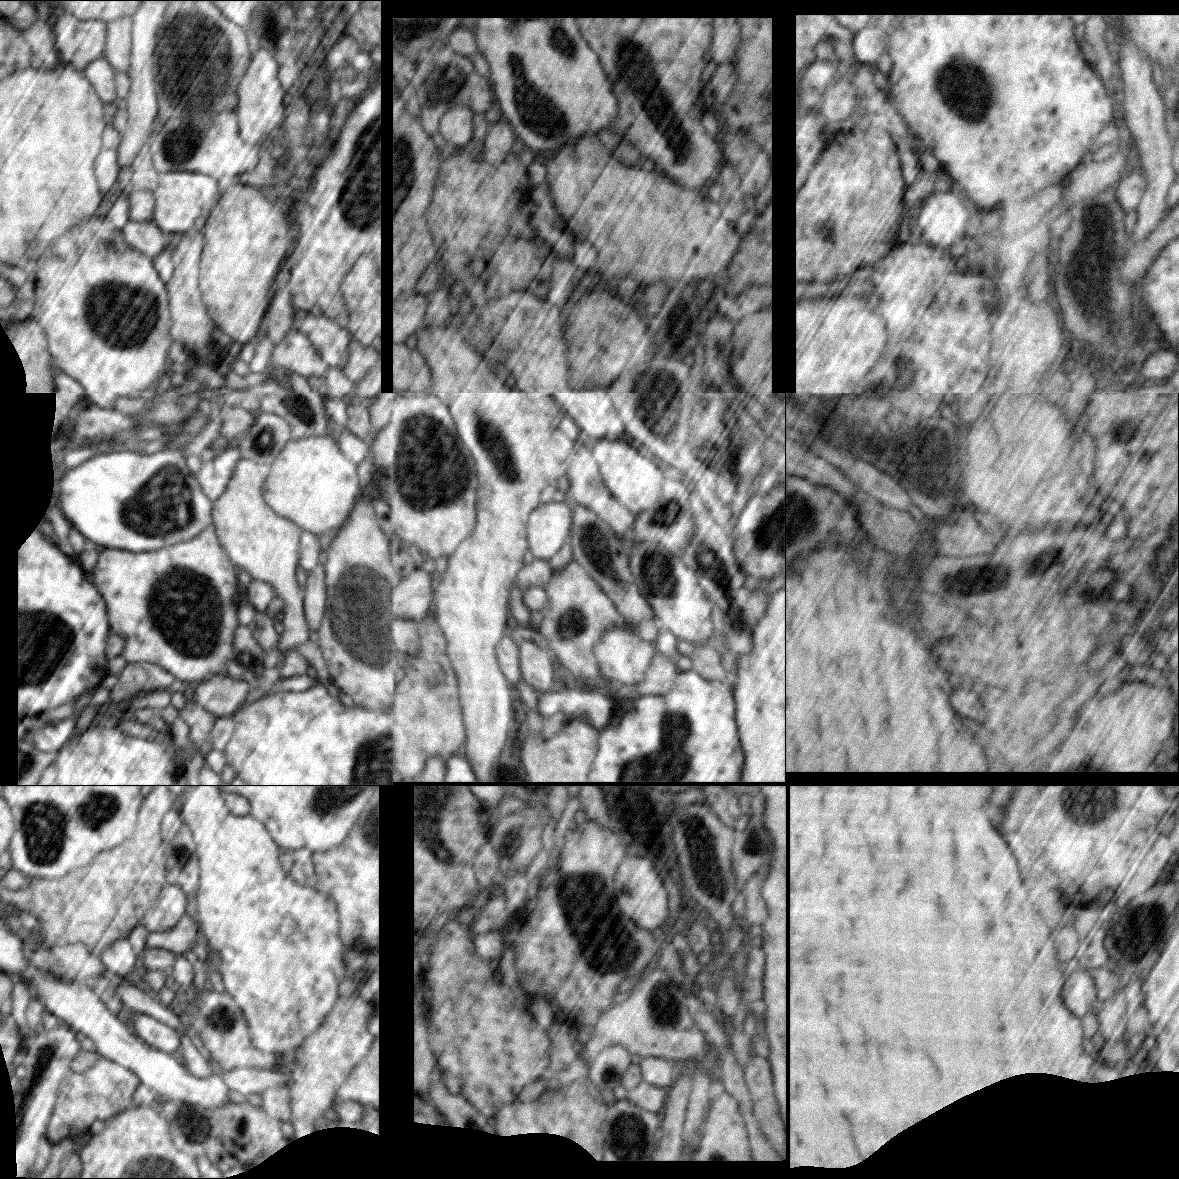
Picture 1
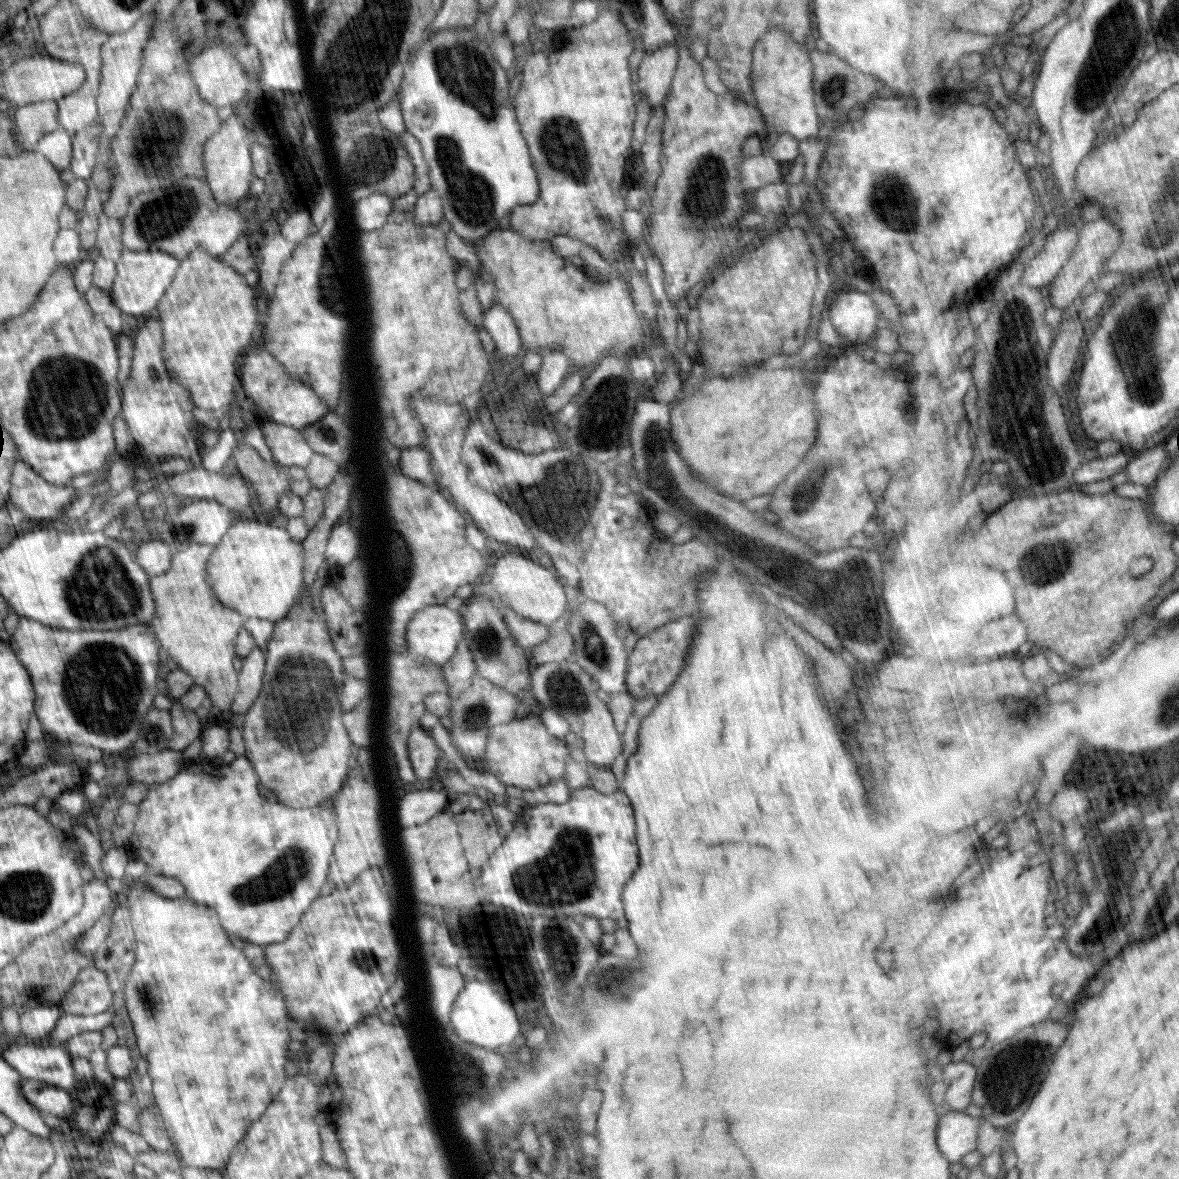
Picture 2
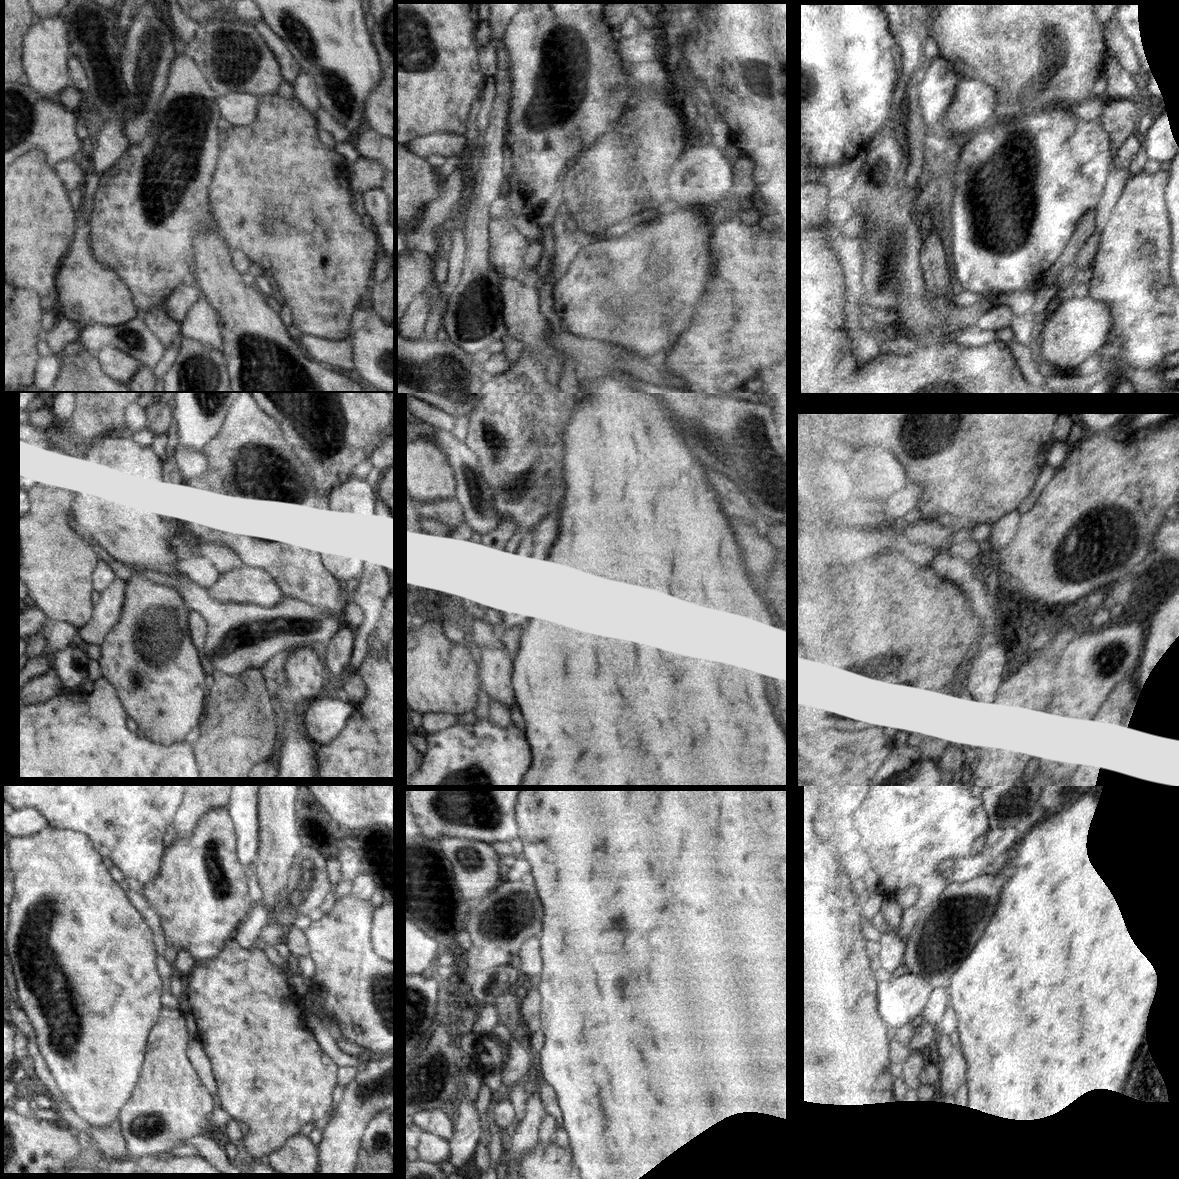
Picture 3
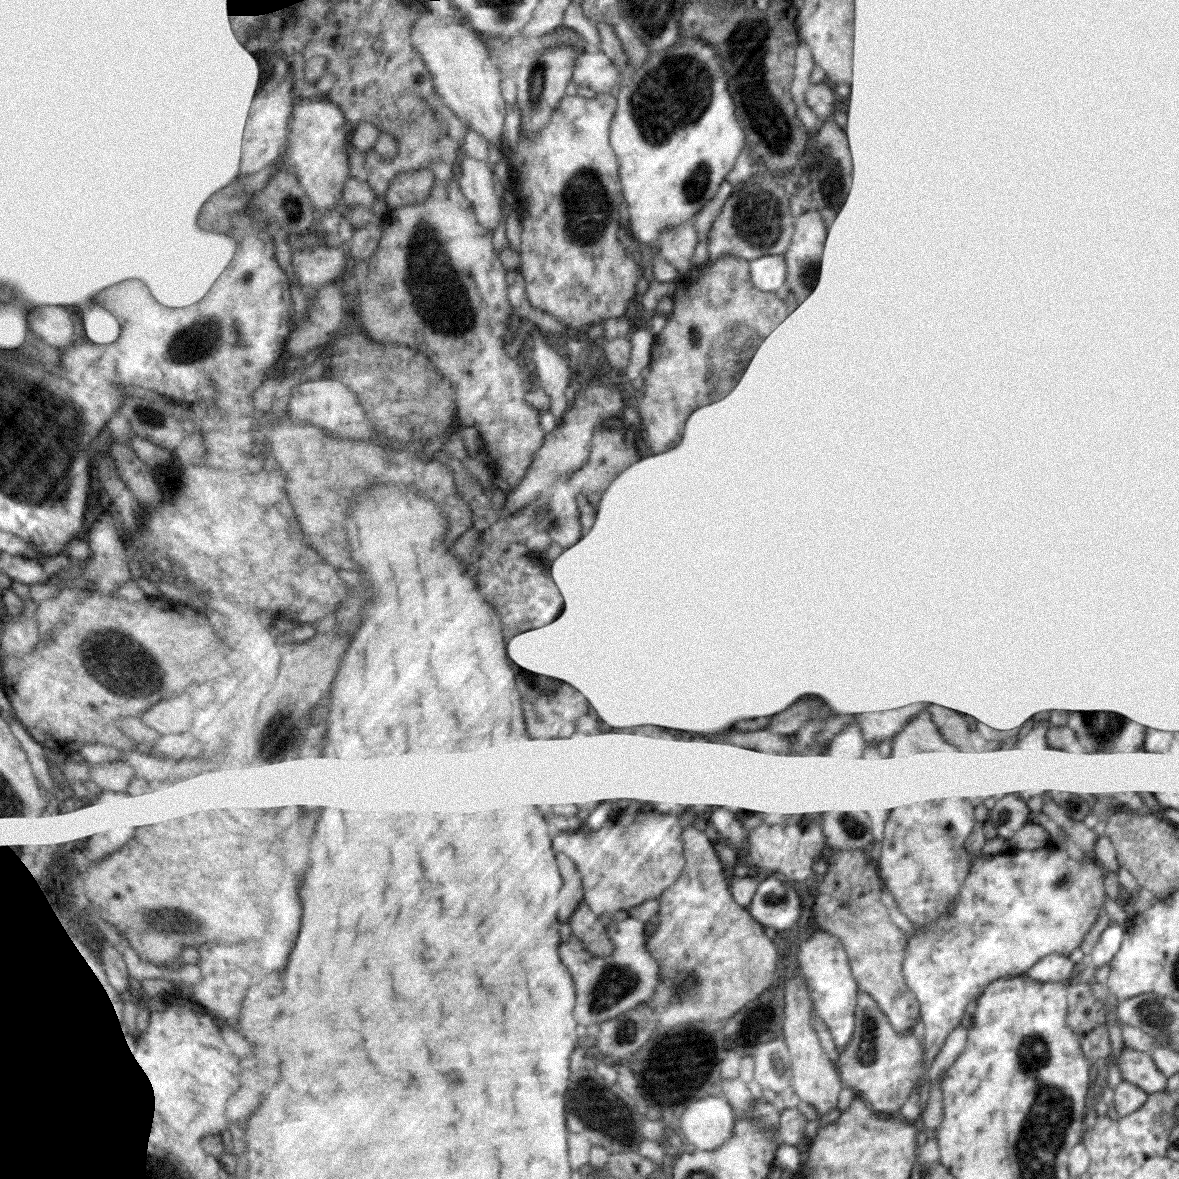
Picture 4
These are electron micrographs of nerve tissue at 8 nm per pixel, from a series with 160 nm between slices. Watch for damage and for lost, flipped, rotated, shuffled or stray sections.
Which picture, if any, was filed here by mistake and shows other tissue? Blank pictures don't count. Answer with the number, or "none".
none

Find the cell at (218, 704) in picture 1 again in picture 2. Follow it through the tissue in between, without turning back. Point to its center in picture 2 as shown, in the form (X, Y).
(152, 769)

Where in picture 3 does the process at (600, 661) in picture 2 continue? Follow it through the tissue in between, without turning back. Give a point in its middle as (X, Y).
(471, 493)

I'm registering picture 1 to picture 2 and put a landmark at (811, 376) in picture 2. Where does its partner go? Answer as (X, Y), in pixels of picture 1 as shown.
(901, 278)

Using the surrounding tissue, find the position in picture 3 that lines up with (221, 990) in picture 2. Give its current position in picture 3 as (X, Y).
(94, 925)

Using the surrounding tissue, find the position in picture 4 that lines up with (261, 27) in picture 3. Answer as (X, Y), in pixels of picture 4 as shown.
(726, 197)

